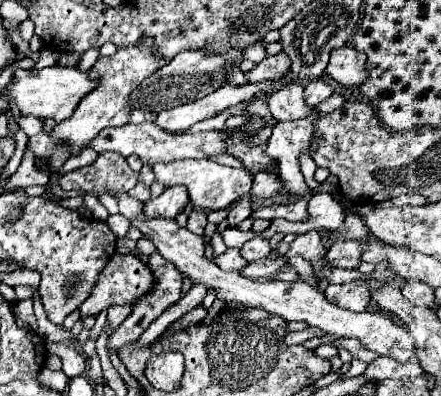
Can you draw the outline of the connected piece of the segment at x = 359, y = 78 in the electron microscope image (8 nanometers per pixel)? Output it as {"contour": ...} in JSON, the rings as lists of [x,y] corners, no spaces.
{"contour":[[[342,46],[332,52],[326,74],[342,86],[362,86],[366,82],[366,54],[352,46]]]}

